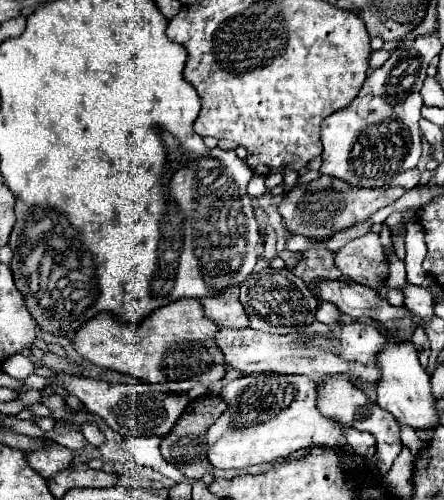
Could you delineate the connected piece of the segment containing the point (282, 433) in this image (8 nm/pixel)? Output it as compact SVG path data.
M263 372L231 380L221 390L221 400L227 402L227 410L205 432L207 460L215 468L231 470L269 464L315 444L351 452L343 438L343 428L317 412L315 388L317 384L313 380L295 374Z

